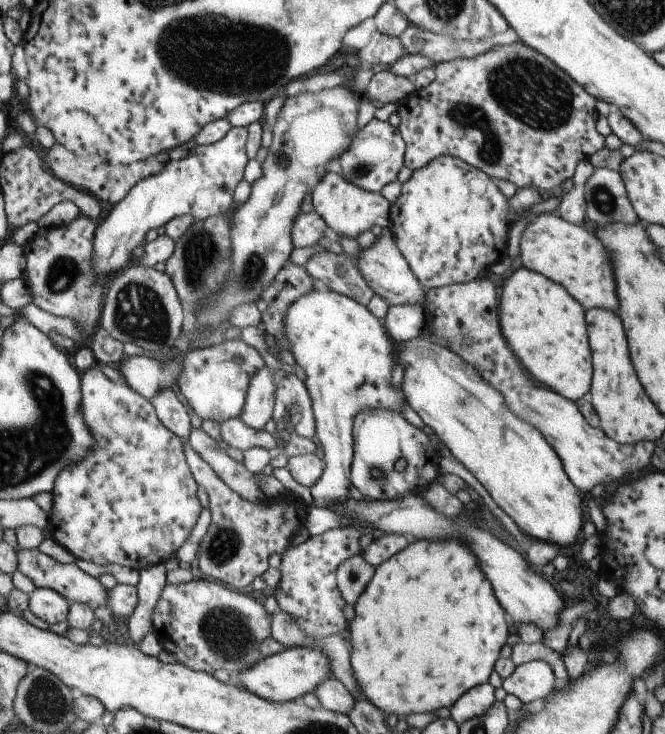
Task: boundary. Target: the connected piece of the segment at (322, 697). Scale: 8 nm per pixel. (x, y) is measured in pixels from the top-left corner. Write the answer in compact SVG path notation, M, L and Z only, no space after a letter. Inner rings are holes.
M335 677L323 680L319 686L315 686L312 693L323 708L343 714L343 716L347 716L347 712L353 706L354 698Z

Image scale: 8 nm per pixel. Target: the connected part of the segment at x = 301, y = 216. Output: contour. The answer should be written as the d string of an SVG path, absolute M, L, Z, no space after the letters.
M315 211L300 212L291 224L291 244L294 248L316 246L321 238L329 235L330 229Z

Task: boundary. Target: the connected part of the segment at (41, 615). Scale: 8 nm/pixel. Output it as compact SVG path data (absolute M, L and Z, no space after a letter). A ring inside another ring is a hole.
M37 588L28 594L31 614L47 624L57 624L67 618L69 602L60 594L46 588Z

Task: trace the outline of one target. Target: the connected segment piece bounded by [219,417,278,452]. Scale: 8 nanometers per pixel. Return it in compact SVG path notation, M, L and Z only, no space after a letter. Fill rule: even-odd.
M238 417L219 423L219 438L223 444L228 444L242 452L255 446L265 450L274 448L278 439L265 430L251 430L251 426L241 422Z

